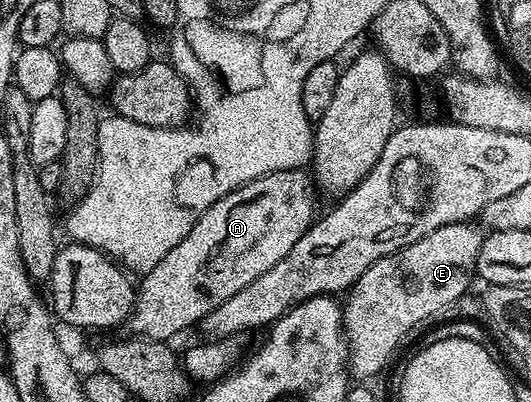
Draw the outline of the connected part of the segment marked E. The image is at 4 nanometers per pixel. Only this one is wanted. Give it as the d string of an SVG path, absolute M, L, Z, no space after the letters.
M459 221L430 231L418 243L375 261L347 290L348 302L342 305L344 340L348 342L348 367L353 378L378 376L395 355L400 340L415 325L450 308L467 291L468 284L474 281L478 251L485 238L474 226Z

